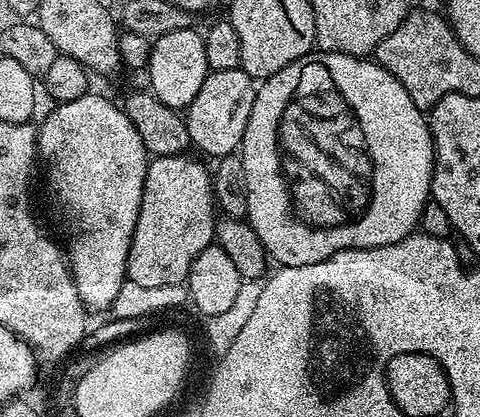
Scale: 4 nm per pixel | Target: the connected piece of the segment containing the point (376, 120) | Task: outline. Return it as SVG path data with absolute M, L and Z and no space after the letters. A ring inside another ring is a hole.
M317 49L308 55L299 57L299 61L279 69L279 73L264 80L257 87L255 105L251 105L251 117L247 117L247 129L241 138L239 154L245 170L245 188L249 194L247 222L258 235L268 258L274 264L283 267L315 265L319 261L330 259L332 255L340 251L395 245L418 230L423 209L431 199L433 137L429 134L426 116L415 105L415 101L407 97L407 89L403 89L403 85L399 85L399 81L395 81L395 77L391 77L387 69L383 69L369 57L344 55ZM289 191L293 194L293 203L297 206L297 211L289 211Z

